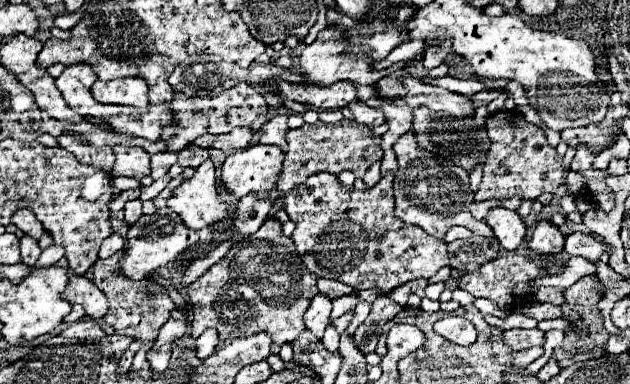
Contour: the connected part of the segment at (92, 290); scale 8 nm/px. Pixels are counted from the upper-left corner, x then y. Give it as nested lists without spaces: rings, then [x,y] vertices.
[[[71,275],[63,297],[69,303],[79,303],[85,309],[85,315],[95,321],[99,321],[109,309],[105,293],[101,289],[97,289],[95,283],[91,279],[87,279],[85,275]]]

